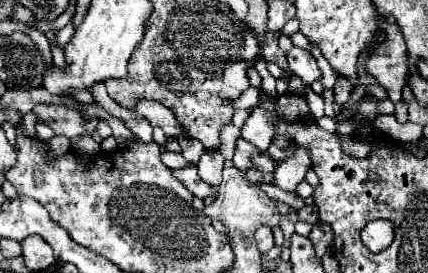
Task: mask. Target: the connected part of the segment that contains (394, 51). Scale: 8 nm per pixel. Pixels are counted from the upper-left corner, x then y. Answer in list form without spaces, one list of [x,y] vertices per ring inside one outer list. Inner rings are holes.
[[[381,21],[385,41],[365,61],[367,73],[377,77],[377,83],[383,85],[389,93],[389,99],[397,103],[401,99],[401,89],[407,83],[407,43],[397,23]]]

